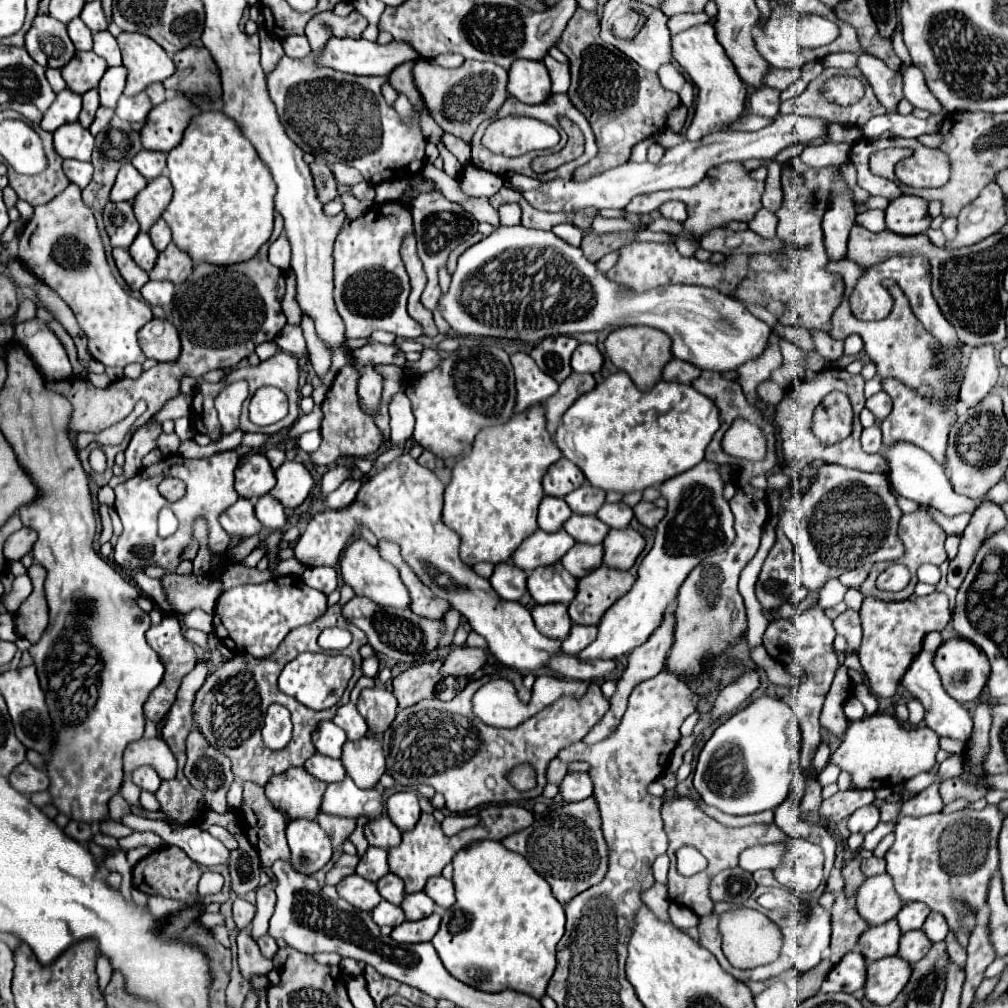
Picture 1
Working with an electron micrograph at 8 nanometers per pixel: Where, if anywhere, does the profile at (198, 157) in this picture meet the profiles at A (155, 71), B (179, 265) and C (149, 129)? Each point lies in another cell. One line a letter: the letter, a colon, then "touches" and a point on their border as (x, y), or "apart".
A: apart
B: touches (183, 251)
C: touches (184, 133)

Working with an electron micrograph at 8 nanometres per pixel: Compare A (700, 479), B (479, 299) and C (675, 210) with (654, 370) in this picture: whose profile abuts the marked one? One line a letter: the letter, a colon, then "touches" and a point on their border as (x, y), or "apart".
A: apart
B: touches (651, 327)
C: apart

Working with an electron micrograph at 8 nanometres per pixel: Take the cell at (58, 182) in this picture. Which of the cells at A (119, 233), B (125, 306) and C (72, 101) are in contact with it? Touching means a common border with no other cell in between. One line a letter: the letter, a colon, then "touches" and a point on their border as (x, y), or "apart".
A: apart
B: touches (53, 197)
C: touches (44, 129)

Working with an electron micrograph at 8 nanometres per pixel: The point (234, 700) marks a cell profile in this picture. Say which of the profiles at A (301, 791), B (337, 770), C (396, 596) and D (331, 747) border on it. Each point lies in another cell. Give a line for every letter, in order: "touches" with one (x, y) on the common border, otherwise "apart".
A: touches (283, 771)
B: touches (308, 757)
C: touches (351, 588)
D: touches (313, 732)

